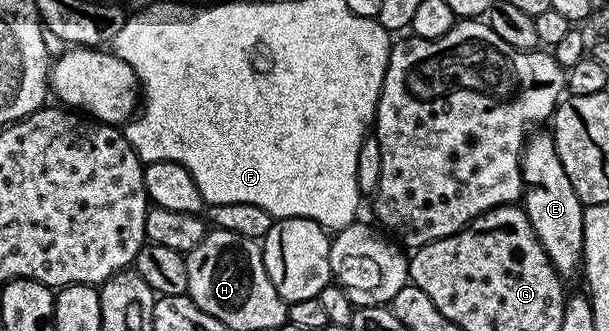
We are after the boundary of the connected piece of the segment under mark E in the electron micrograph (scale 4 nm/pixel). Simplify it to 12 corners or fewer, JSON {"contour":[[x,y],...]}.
{"contour":[[551,133],[525,141],[522,209],[552,267],[582,266],[586,207]]}

